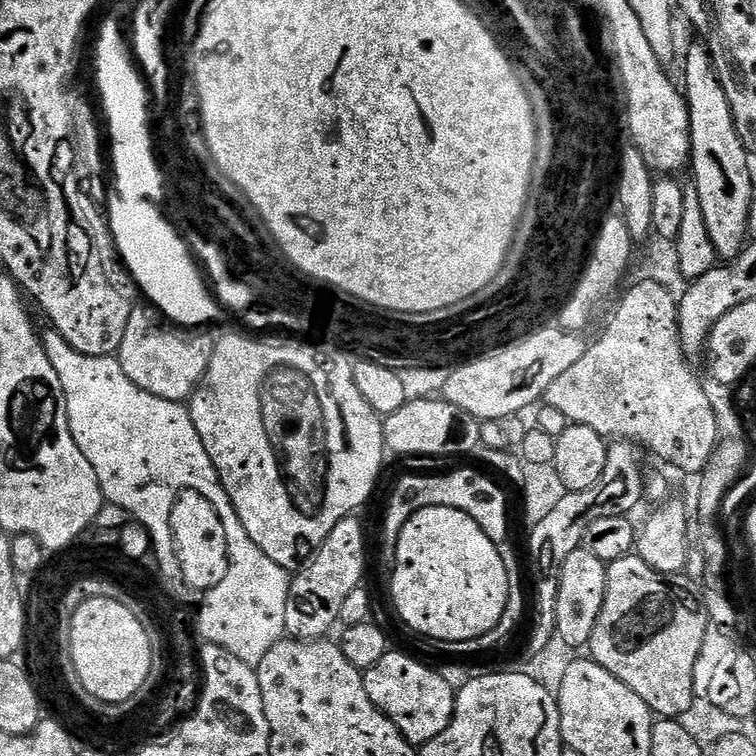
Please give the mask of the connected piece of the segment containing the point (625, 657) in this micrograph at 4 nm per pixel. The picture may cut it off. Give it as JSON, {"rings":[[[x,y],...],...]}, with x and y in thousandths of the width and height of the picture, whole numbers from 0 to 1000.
{"rings":[[[832,733],[828,735],[824,735],[823,738],[817,738],[816,741],[808,742],[808,745],[804,746],[804,758],[802,759],[802,791],[799,792],[799,800],[796,802],[796,812],[791,817],[791,823],[788,824],[788,828],[786,831],[786,839],[783,840],[782,845],[778,847],[775,857],[779,862],[782,872],[787,873],[790,878],[796,880],[798,884],[802,886],[807,886],[807,892],[812,892],[812,897],[817,897],[827,905],[828,907],[833,907],[833,913],[839,913],[839,918],[844,918],[844,923],[849,923],[849,929],[854,929],[854,934],[857,937],[861,937],[864,943],[869,948],[873,950],[899,950],[903,948],[903,942],[910,942],[915,937],[915,931],[918,933],[918,876],[923,876],[923,870],[926,869],[927,862],[931,861],[934,856],[934,848],[931,845],[937,841],[937,815],[934,811],[930,810],[929,806],[926,806],[926,794],[923,790],[919,788],[918,784],[914,783],[913,779],[909,778],[905,772],[894,772],[899,770],[890,770],[885,763],[873,761],[872,757],[866,757],[864,751],[860,749],[854,749],[854,743],[849,743],[849,738],[840,733]]]}

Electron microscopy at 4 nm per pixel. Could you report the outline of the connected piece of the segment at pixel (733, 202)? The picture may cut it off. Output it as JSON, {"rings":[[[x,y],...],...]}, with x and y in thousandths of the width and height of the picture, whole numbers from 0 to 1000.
{"rings":[[[931,66],[914,69],[905,95],[905,128],[914,159],[913,225],[926,262],[930,298],[947,327],[948,340],[967,347],[984,332],[989,311],[989,284],[996,270],[997,243],[992,225],[992,204],[983,179],[974,169],[972,147],[938,71]]]}

